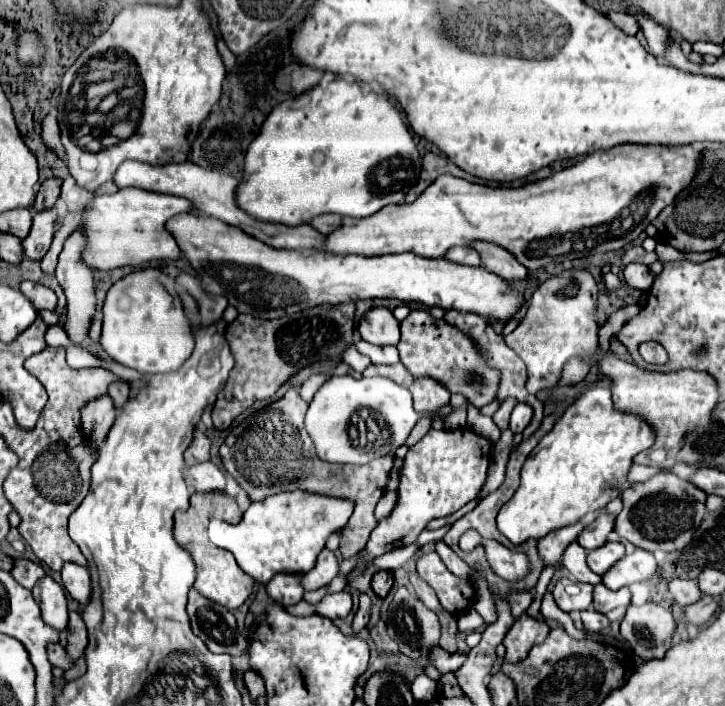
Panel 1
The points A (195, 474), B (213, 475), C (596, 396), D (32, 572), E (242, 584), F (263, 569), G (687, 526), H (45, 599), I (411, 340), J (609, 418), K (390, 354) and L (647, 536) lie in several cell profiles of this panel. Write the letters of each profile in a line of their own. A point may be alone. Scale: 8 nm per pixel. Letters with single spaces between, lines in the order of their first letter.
A B
C J
D
E
F
G L
H
I
K

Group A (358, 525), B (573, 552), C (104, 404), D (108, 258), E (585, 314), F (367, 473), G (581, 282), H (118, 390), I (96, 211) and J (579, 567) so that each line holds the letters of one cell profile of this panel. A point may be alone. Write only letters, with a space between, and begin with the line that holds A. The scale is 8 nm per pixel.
A F
B J
C
D I
E G
H

